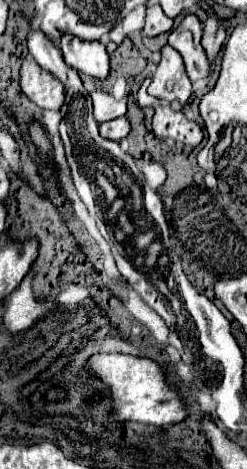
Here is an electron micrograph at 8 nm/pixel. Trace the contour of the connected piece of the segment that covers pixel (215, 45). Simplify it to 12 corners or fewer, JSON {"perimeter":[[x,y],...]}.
{"perimeter":[[220,25],[216,33],[204,33],[202,45],[210,63],[218,55],[226,27]]}

